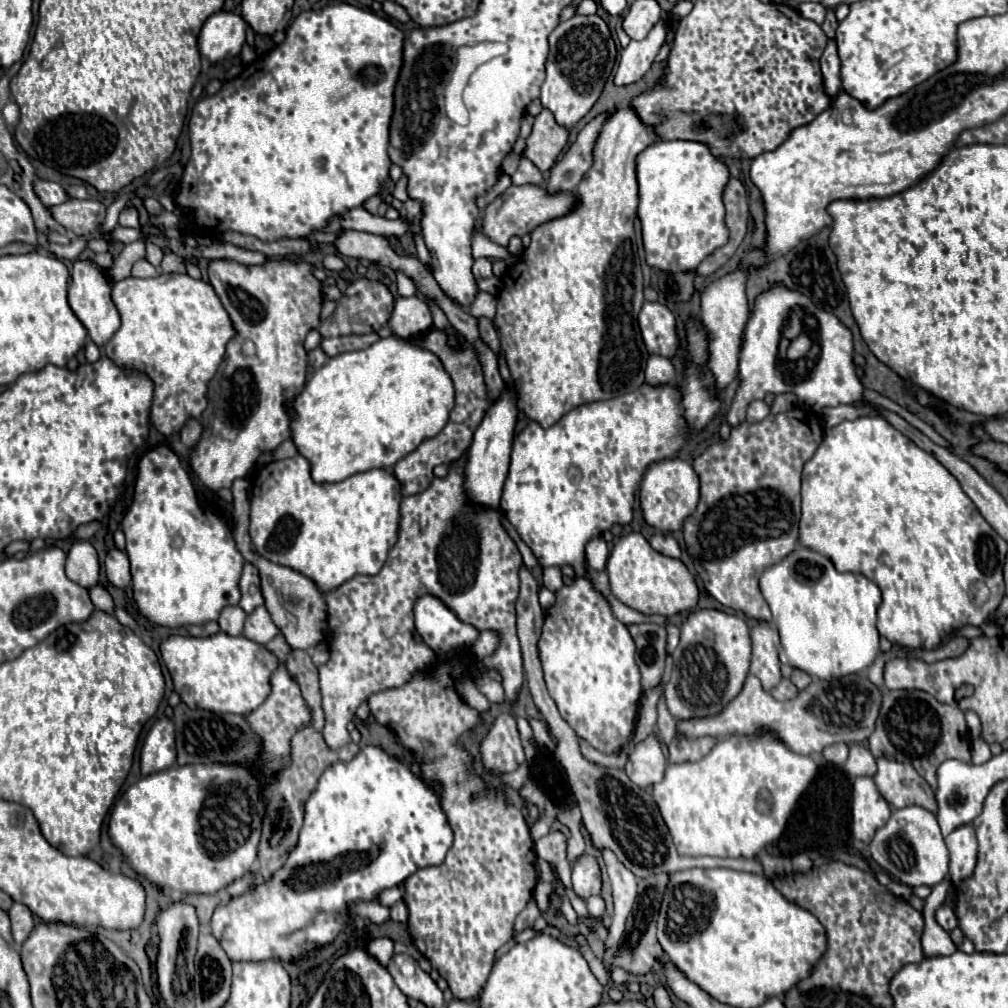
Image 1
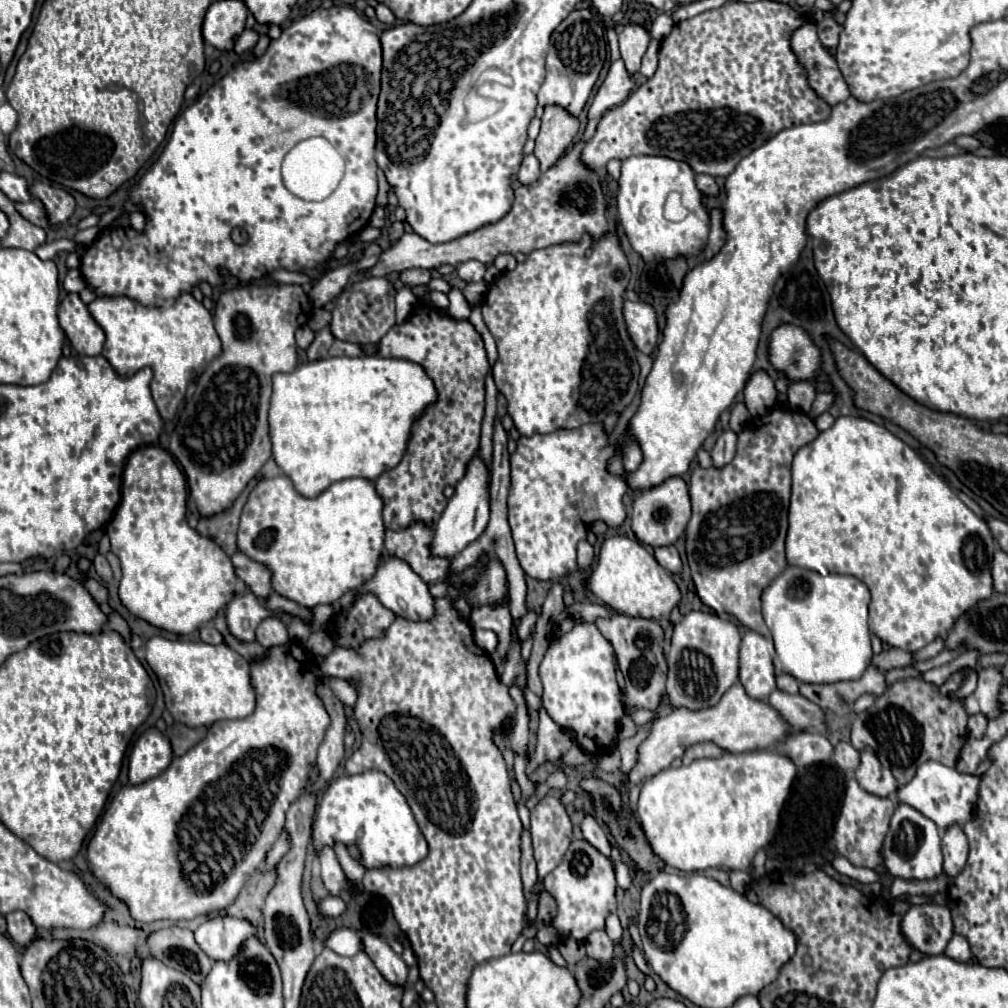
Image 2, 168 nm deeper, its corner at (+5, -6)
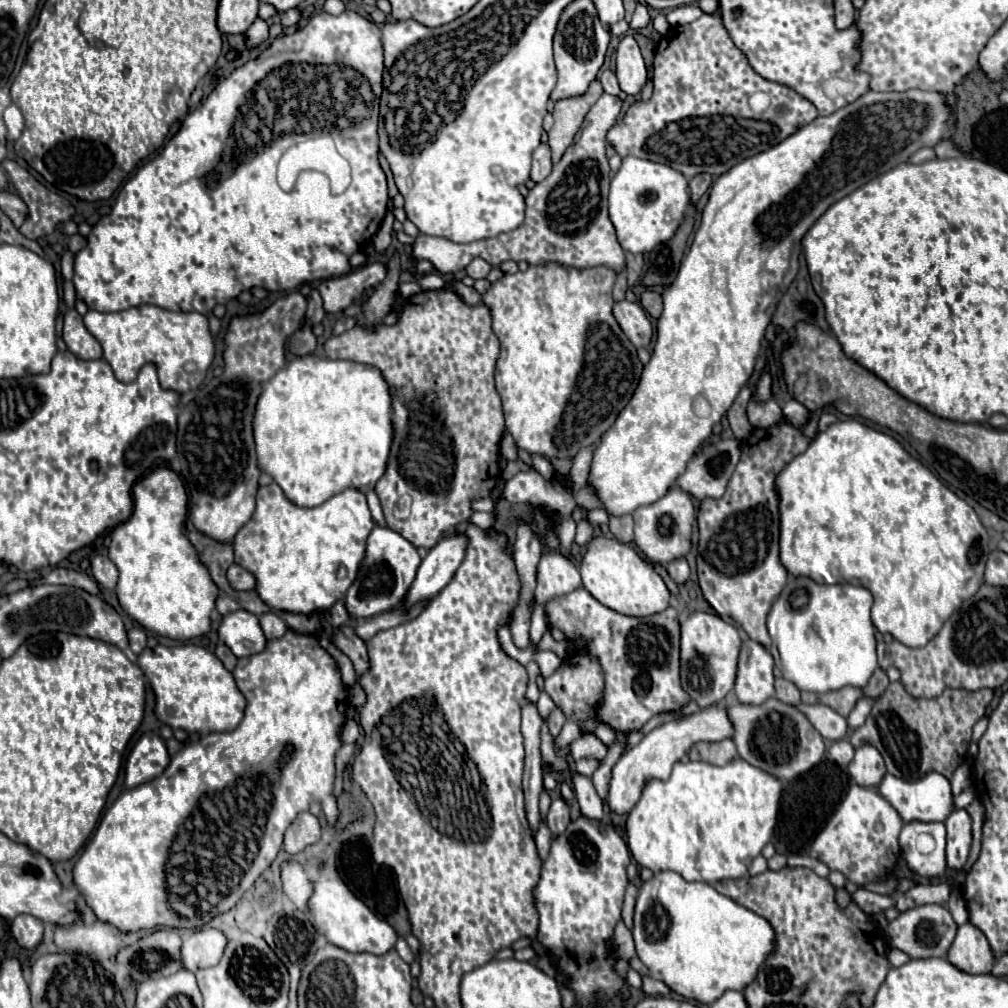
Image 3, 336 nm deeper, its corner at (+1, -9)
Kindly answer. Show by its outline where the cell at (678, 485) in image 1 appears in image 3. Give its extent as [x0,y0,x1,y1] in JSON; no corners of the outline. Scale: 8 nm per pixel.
[633,486,695,564]

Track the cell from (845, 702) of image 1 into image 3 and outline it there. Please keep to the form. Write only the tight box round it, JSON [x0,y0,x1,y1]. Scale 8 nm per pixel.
[609,704,735,814]

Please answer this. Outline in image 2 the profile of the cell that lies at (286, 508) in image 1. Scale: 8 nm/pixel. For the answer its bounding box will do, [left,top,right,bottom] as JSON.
[237,475,383,607]

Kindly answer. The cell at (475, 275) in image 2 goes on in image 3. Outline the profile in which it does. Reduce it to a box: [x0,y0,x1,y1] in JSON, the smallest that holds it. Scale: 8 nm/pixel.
[465,258,491,280]

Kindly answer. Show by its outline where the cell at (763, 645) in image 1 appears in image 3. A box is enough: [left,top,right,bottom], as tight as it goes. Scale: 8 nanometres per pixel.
[735,640,775,704]

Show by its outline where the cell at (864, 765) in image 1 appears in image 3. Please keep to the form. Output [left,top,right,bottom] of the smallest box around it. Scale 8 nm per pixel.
[829,740,855,766]

